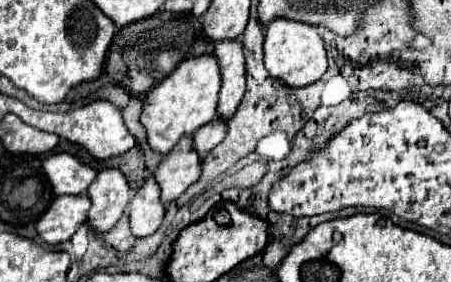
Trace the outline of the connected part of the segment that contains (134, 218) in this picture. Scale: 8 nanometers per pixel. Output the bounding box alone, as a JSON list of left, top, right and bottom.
[130,174,164,238]

